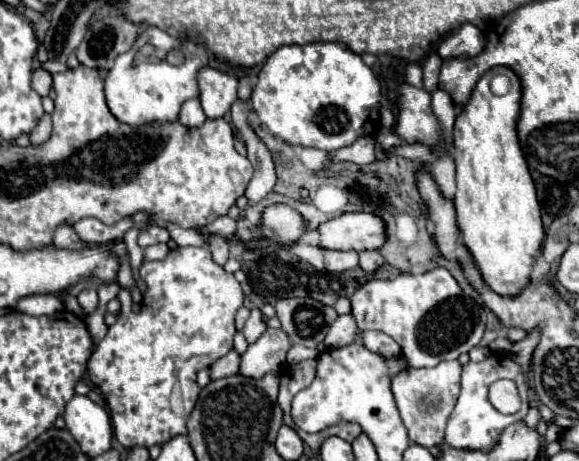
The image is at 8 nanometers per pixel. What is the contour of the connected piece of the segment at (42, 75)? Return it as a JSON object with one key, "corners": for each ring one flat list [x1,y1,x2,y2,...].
{"corners":[[37,68,37,70,33,72,33,88,37,90,37,94,47,96,49,90,51,90,51,84,53,84,53,78,51,78,51,74,49,74,47,70]]}

